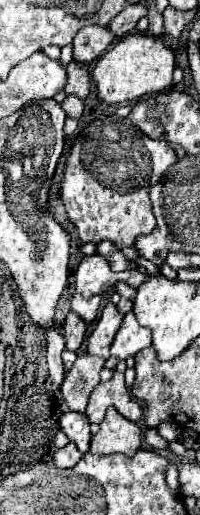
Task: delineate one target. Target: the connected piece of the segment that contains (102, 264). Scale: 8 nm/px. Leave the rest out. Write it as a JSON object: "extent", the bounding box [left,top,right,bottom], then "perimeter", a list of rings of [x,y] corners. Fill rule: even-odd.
{"extent":[74,255,148,297],"perimeter":[[[100,255],[84,257],[74,273],[74,287],[82,297],[92,297],[100,295],[106,289],[114,287],[118,281],[126,281],[134,287],[144,283],[148,279],[148,273],[144,271],[124,271],[124,273],[114,273],[108,265],[108,261]]]}

